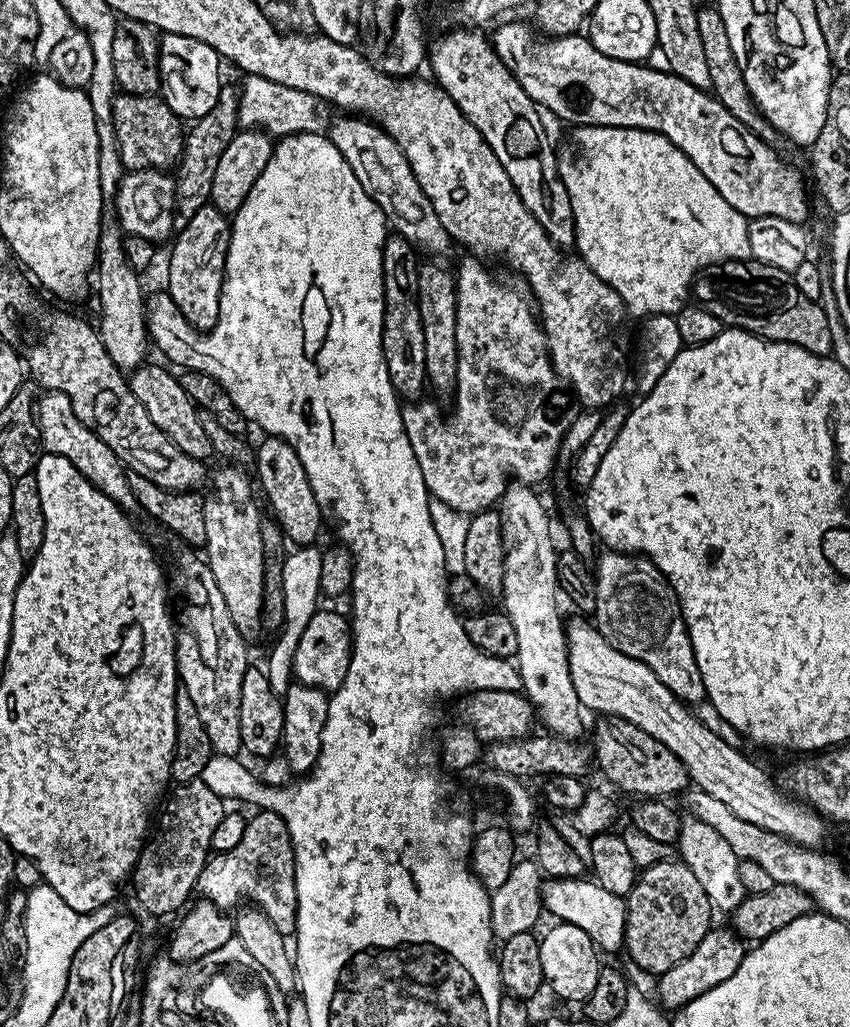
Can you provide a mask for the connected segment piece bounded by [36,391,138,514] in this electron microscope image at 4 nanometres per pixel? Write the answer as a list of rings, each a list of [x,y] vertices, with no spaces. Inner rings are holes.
[[[45,391],[39,397],[36,406],[36,420],[40,424],[40,442],[44,452],[58,454],[62,458],[74,462],[78,471],[94,487],[102,490],[102,494],[106,494],[106,498],[113,500],[119,508],[129,514],[135,513],[134,510],[137,511],[138,505],[134,498],[134,490],[130,490],[128,481],[128,469],[114,454],[114,450],[110,450],[110,446],[106,446],[106,442],[102,442],[102,438],[98,438],[98,434],[94,434],[82,422],[78,422],[78,418],[74,414],[74,406],[70,402],[70,398],[66,398],[66,394]]]

